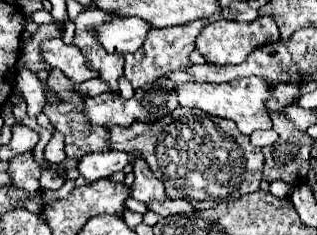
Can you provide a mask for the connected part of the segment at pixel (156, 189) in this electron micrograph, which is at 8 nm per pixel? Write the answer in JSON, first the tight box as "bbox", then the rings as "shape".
{"bbox":[131,157,165,201],"shape":[[[141,157],[133,159],[133,175],[135,181],[131,185],[131,197],[135,197],[137,201],[165,201],[165,189],[163,183],[151,173],[151,169],[147,167],[147,163]]]}

